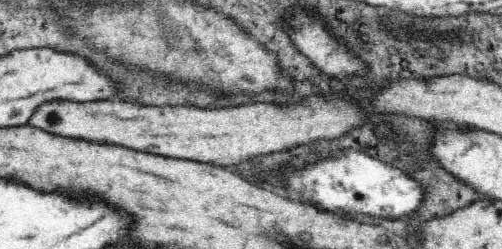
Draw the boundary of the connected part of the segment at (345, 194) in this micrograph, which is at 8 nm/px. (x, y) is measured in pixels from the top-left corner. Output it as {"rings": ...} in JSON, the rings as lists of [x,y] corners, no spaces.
{"rings":[[[340,151],[335,158],[312,164],[303,170],[292,172],[292,166],[285,167],[284,175],[287,188],[279,190],[286,197],[300,199],[302,203],[310,204],[311,201],[319,203],[323,211],[339,213],[363,213],[369,217],[402,217],[420,205],[424,197],[422,188],[416,179],[408,177],[400,169],[393,169],[384,165],[382,160],[374,159],[358,151]]]}

